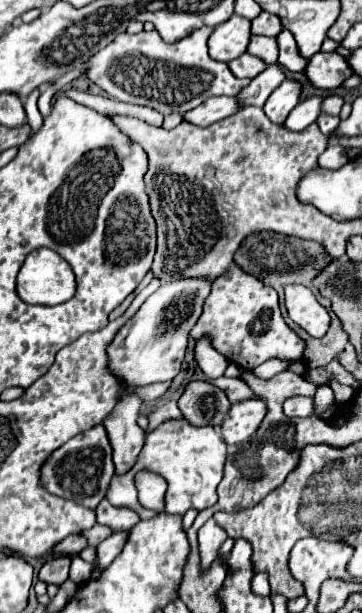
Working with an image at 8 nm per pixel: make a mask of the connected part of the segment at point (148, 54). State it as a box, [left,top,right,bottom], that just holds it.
[82,27,248,115]

